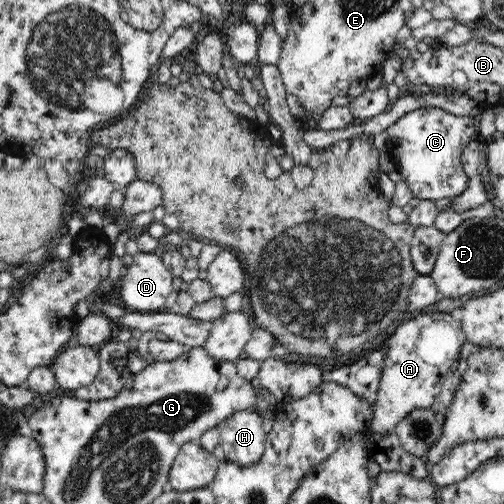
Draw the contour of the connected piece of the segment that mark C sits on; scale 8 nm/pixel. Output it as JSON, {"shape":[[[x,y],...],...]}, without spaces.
{"shape":[[[420,107],[411,110],[387,128],[389,134],[390,154],[396,154],[397,166],[410,190],[420,199],[440,200],[440,198],[455,198],[464,192],[471,181],[466,176],[461,165],[461,156],[468,143],[478,136],[478,118],[450,114],[440,107]]]}

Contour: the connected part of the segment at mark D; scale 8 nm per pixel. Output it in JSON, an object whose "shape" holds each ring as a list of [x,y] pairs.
{"shape":[[[138,251],[127,268],[127,274],[117,282],[122,305],[140,313],[162,312],[165,310],[166,298],[174,290],[173,277],[161,259],[160,251]]]}

